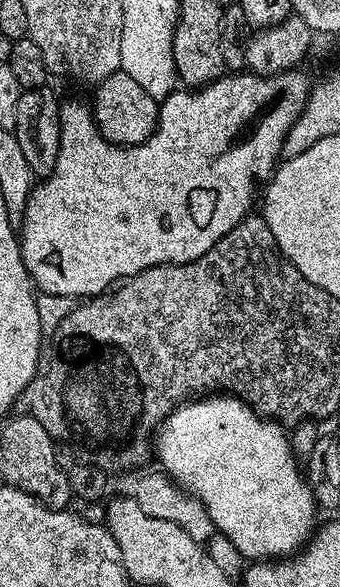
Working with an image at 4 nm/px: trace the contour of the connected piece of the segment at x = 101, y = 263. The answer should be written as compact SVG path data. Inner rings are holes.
M303 69L282 71L276 75L257 75L254 73L225 73L220 79L214 79L198 89L176 89L159 103L159 125L147 138L146 143L138 143L132 147L118 147L97 129L91 108L86 102L71 99L60 102L59 124L61 125L61 141L57 153L57 165L51 175L36 182L31 188L31 196L25 205L25 213L21 230L18 232L19 248L25 261L25 269L31 275L32 284L45 294L66 295L70 297L94 297L104 294L114 288L120 281L126 281L131 276L141 273L150 267L164 267L166 263L188 263L213 249L217 241L229 229L233 229L242 219L252 214L254 205L266 188L275 168L280 162L285 137L289 129L301 117L307 99L311 96L313 79L303 72Z

